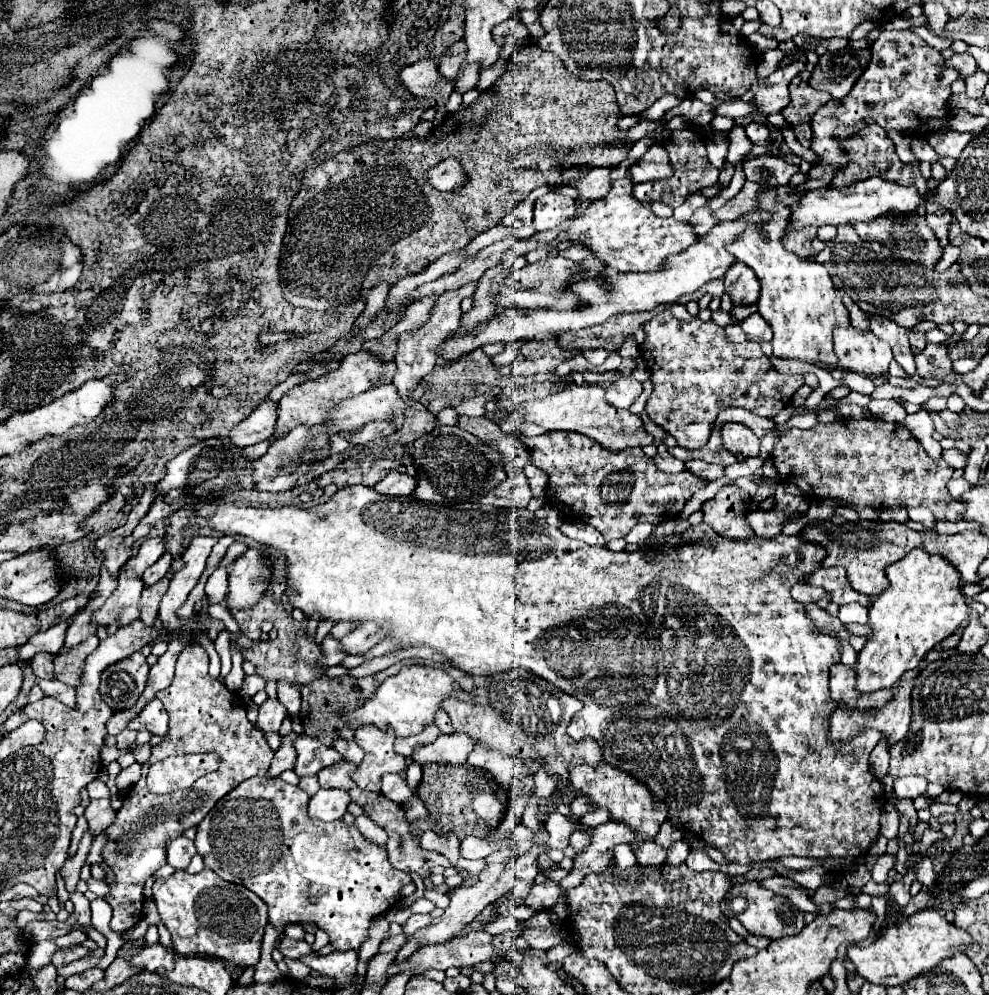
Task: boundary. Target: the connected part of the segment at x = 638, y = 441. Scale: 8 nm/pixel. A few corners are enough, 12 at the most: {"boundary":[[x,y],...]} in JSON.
{"boundary":[[569,384],[521,402],[503,432],[523,422],[573,430],[609,450],[647,446],[641,416],[607,406],[601,386]]}

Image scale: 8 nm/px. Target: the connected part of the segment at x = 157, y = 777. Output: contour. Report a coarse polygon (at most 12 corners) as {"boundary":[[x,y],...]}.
{"boundary":[[215,754],[165,758],[149,768],[153,794],[190,788],[217,770]]}

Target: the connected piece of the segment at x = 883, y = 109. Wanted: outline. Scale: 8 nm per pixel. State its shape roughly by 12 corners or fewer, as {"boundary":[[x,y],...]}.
{"boundary":[[911,30],[881,32],[843,100],[815,112],[811,168],[827,186],[837,134],[867,122],[941,130],[955,70]]}

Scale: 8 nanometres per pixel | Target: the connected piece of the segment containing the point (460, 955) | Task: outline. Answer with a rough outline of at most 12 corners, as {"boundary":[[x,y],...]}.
{"boundary":[[467,932],[443,946],[419,950],[387,976],[403,970],[465,968],[493,962],[487,932]]}

